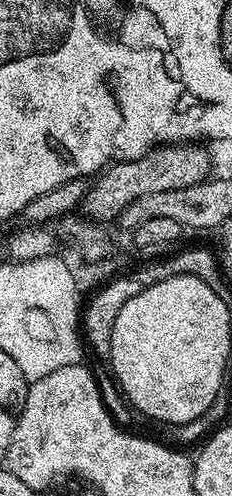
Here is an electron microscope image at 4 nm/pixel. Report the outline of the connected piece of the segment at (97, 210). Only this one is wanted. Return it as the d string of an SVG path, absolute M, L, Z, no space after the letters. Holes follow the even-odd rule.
M172 142L159 144L144 152L136 160L116 162L106 167L89 183L86 191L85 209L90 209L89 217L95 223L113 223L140 196L148 192L168 192L172 188L192 188L211 177L210 154L205 145L197 142ZM95 181L95 182L94 182Z

